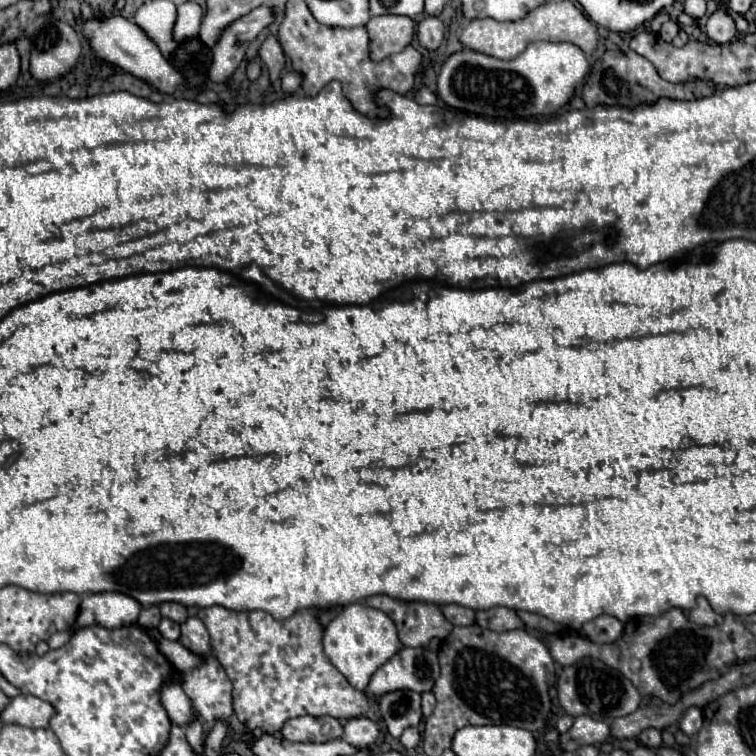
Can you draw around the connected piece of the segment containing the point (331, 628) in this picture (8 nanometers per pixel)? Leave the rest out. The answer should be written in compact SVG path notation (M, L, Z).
M358 602L342 608L340 616L336 616L324 630L324 652L328 660L344 674L344 678L356 690L366 690L374 670L390 660L400 648L402 644L398 640L394 622L382 610Z

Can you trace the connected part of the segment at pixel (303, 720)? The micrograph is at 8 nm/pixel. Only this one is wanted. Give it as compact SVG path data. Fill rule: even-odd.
M300 716L300 718L292 718L284 724L282 728L282 736L290 742L328 742L328 740L336 740L342 738L344 728L342 724L332 718L332 716ZM324 724L328 724L326 732L324 732Z

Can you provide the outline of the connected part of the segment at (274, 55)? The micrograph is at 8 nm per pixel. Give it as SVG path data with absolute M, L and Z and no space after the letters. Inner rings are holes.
M268 36L262 44L260 44L260 50L258 50L258 56L260 60L266 64L266 68L274 74L280 74L280 70L284 68L286 64L286 56L282 52L282 46L278 44L278 40L274 36Z

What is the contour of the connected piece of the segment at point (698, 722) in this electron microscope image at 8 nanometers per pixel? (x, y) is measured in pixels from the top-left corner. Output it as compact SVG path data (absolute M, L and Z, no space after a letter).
M690 708L680 720L680 730L688 736L694 736L702 728L702 710L700 708Z

